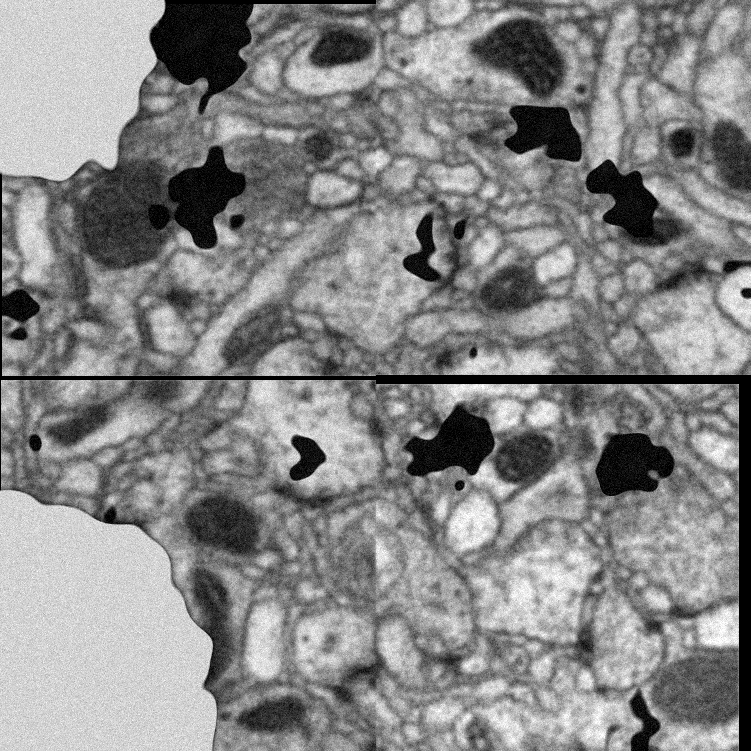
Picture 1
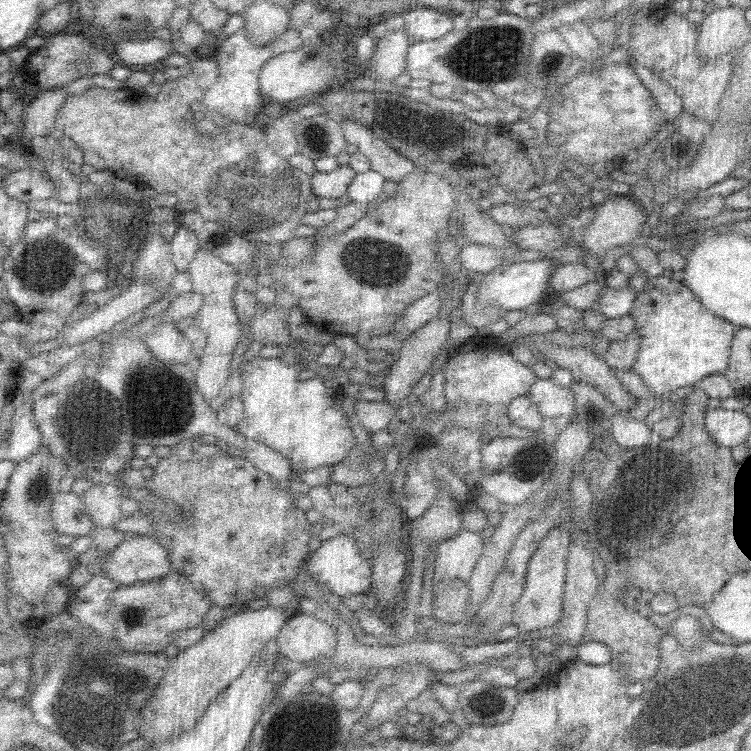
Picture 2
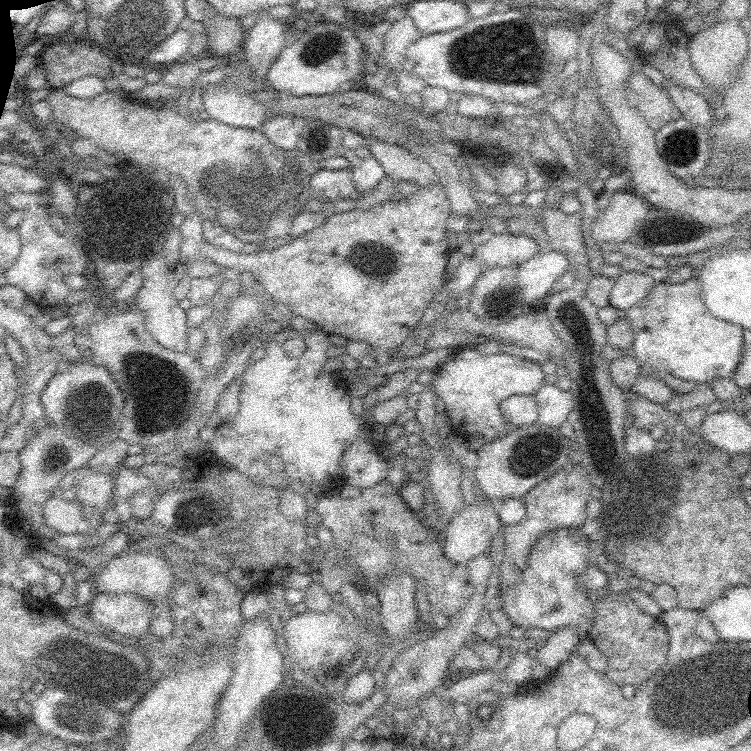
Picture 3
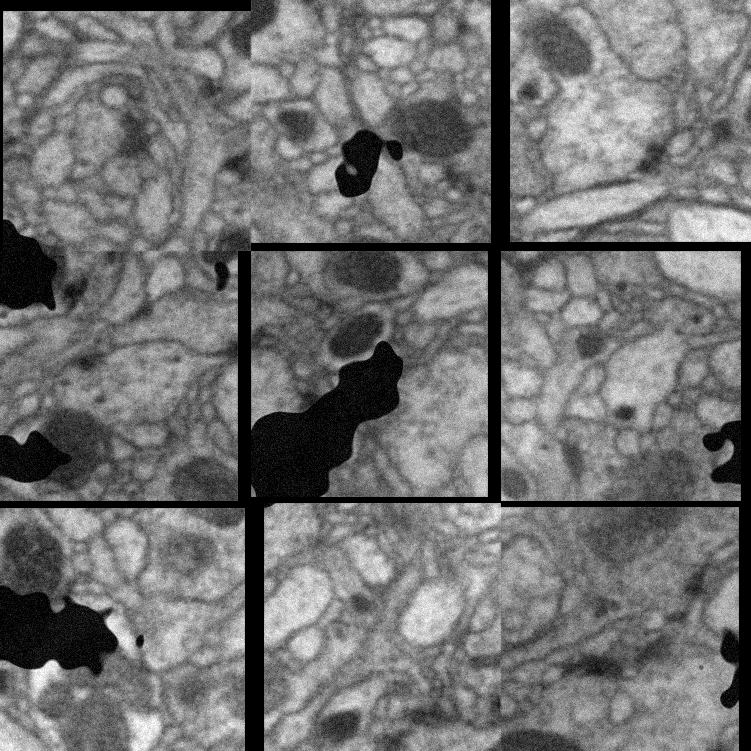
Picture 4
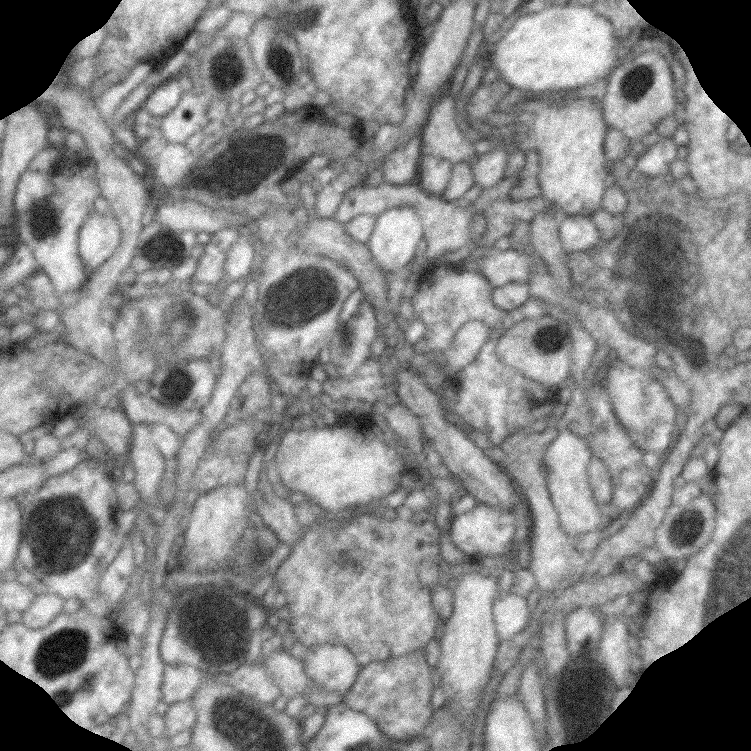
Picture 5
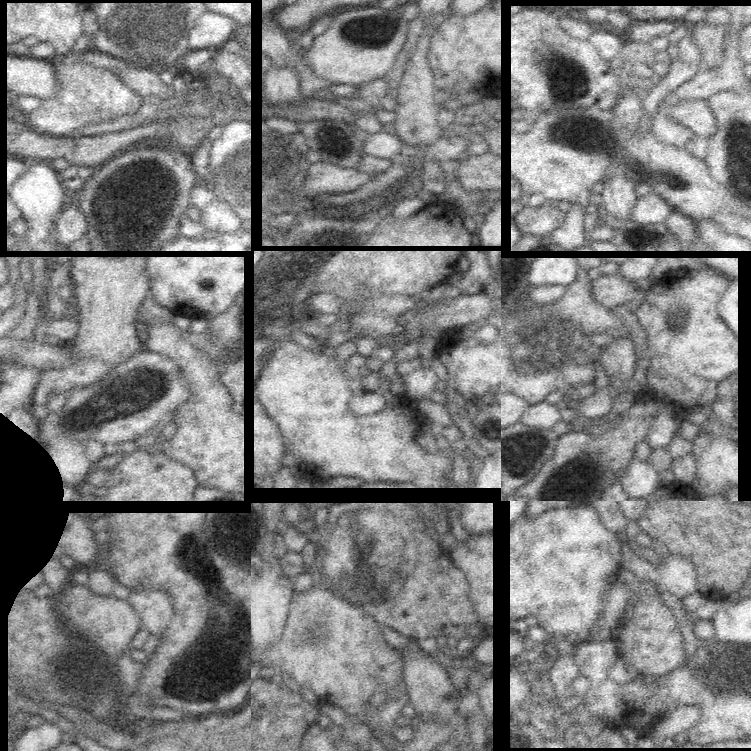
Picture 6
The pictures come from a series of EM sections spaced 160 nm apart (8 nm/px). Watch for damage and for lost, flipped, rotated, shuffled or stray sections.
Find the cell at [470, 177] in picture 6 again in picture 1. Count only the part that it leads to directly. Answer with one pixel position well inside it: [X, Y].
[464, 180]

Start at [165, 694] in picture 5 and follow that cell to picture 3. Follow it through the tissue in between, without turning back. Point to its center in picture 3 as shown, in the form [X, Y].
[44, 353]

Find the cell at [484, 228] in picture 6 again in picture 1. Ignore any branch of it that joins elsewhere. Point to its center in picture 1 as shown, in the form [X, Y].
[490, 241]

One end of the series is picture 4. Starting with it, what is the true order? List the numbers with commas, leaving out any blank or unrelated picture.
4, 5, 2, 3, 1, 6

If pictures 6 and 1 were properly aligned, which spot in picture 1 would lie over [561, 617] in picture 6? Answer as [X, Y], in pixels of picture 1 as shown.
[539, 629]

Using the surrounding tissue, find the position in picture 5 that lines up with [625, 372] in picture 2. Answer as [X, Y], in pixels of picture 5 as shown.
[550, 197]

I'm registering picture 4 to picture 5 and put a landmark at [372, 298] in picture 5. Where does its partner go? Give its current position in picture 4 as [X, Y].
[415, 314]

